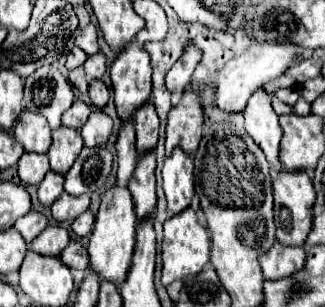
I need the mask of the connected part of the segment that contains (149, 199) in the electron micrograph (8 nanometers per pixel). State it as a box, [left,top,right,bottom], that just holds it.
[128,151,156,221]

